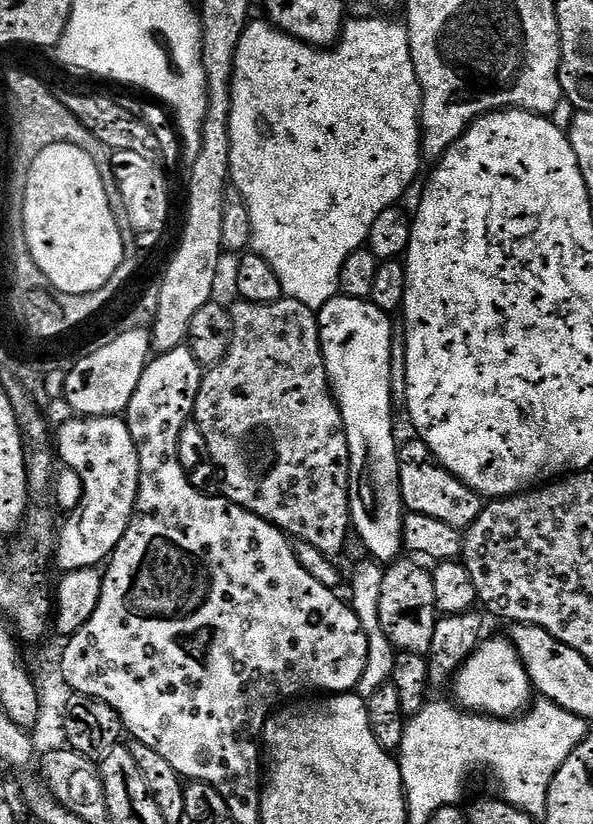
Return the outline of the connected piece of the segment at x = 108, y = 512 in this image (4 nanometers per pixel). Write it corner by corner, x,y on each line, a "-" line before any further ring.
55,433
57,457
67,468
81,477
84,496
74,514
69,515
68,521
61,523
58,528
58,539
54,544
54,564
60,567
61,573
96,568
103,565
111,556
112,551
122,542
132,517
136,515
136,500
140,496
140,468
138,450
134,438
128,434
122,436
65,436

